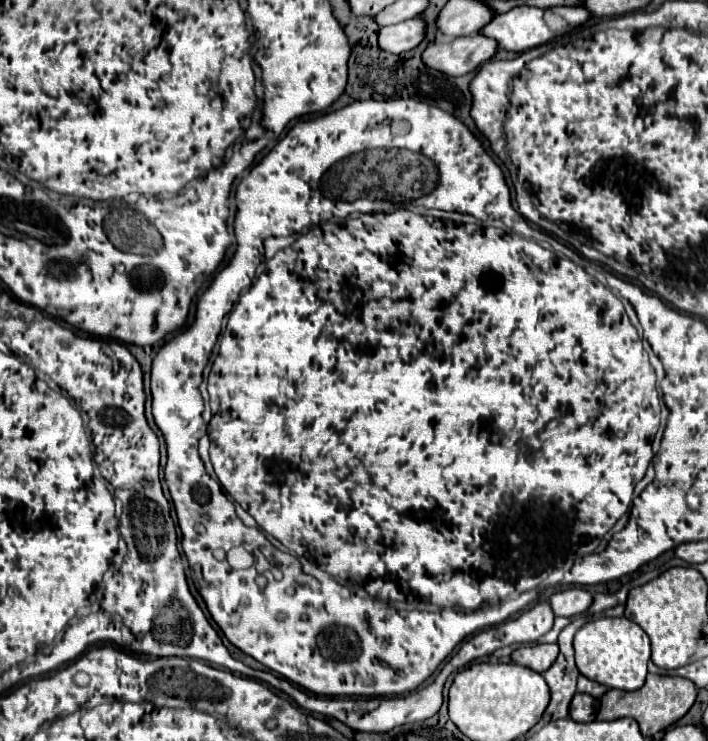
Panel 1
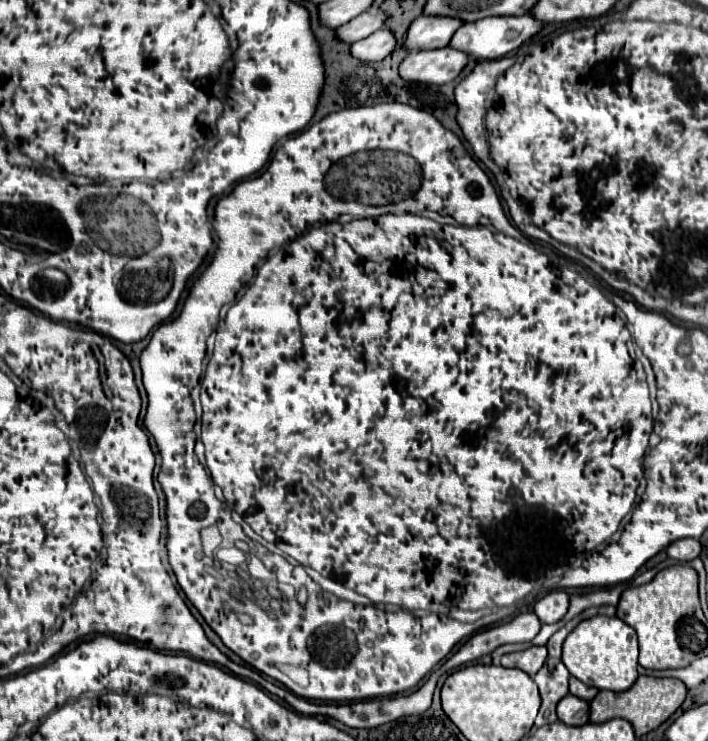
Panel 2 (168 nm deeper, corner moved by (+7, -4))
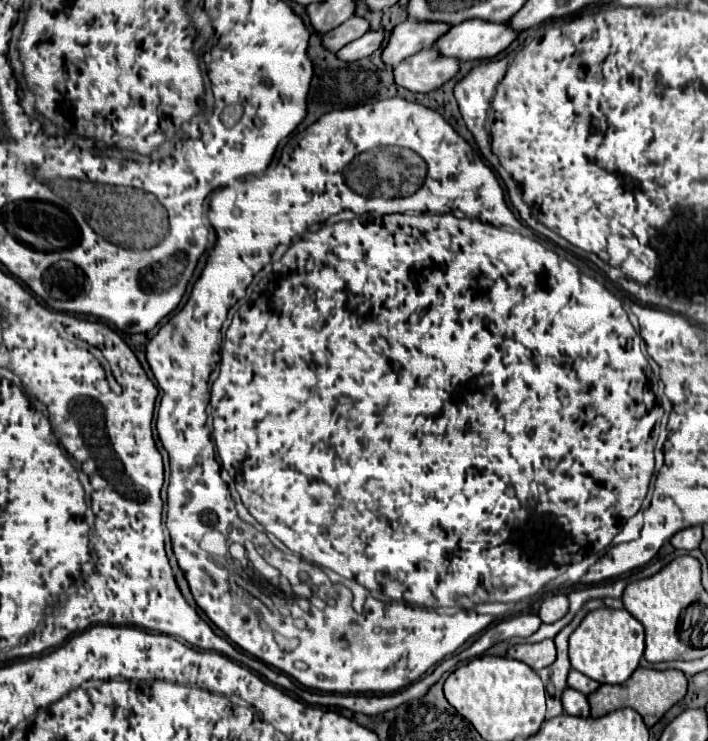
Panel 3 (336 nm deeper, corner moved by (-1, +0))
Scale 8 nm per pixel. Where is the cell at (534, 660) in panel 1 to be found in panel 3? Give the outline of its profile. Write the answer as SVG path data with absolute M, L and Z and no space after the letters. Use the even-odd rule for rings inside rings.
M542 640L536 644L516 644L508 648L508 656L528 664L532 670L542 670L556 660L556 648L552 640Z

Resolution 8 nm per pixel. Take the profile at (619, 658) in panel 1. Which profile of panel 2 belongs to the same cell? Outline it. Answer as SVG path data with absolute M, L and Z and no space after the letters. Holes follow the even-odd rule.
M594 616L590 620L584 620L568 634L562 648L562 662L574 678L582 680L584 684L592 684L598 690L628 690L638 678L636 632L616 616Z

